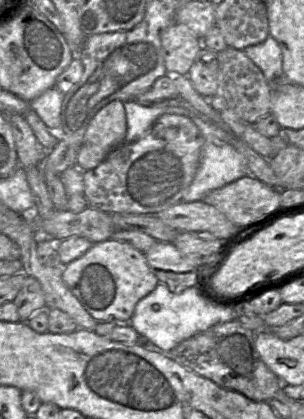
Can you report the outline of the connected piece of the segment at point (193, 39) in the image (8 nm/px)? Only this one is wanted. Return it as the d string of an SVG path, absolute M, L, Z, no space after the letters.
M173 23L162 32L161 45L166 74L186 76L202 47L202 39L184 25Z

